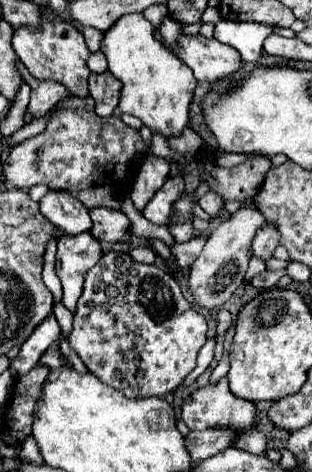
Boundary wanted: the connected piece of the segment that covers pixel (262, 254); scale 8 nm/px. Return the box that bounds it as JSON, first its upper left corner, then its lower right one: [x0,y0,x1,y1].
[253,222,279,260]

